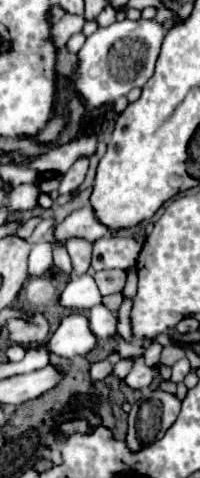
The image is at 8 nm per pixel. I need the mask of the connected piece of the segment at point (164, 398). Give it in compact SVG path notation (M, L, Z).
M164 390L148 392L128 414L126 446L140 452L144 446L160 440L180 414L180 400Z

